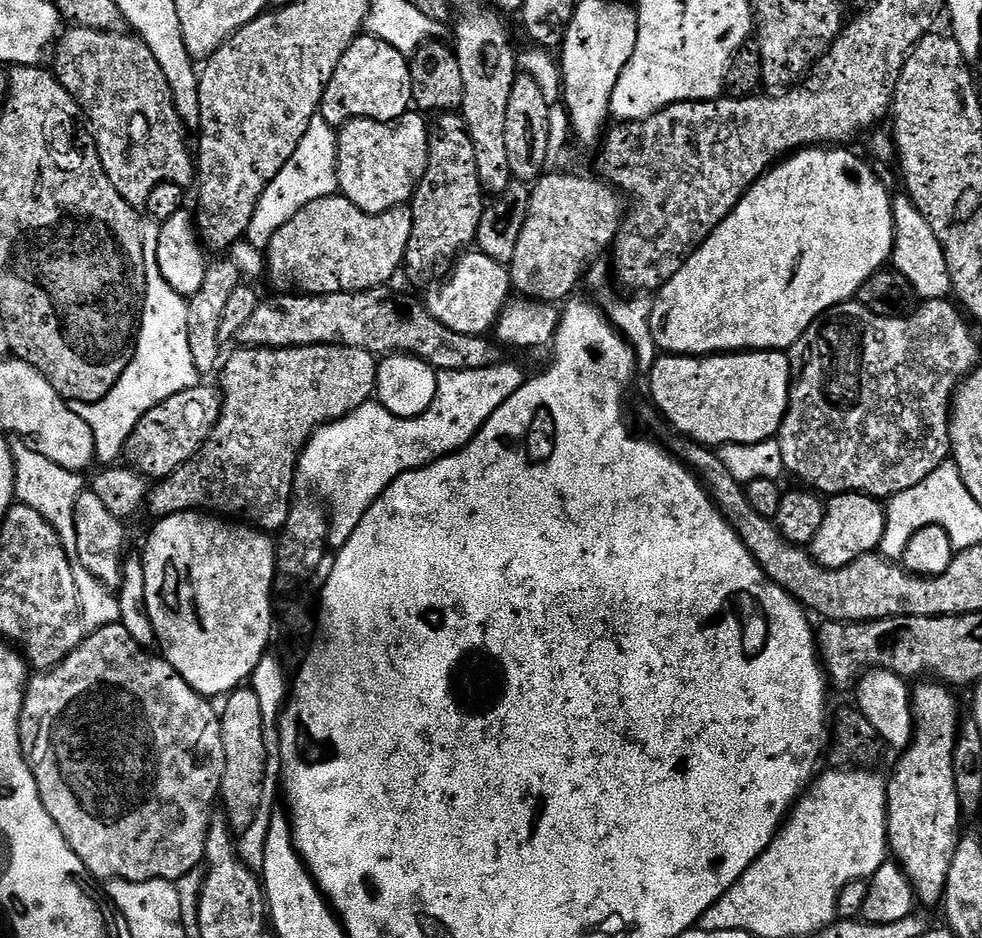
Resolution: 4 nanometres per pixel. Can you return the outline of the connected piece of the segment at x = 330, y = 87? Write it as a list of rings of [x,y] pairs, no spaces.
[[[361,34],[342,54],[338,70],[330,78],[320,103],[319,116],[333,126],[343,126],[349,120],[381,120],[390,122],[402,118],[412,104],[409,57],[376,36]]]

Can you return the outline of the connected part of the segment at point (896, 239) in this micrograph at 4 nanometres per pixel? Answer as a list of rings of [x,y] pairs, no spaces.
[[[907,194],[897,195],[892,201],[892,255],[890,264],[916,291],[921,301],[942,300],[953,295],[950,270],[946,266],[946,254],[930,230],[930,222],[914,206]]]

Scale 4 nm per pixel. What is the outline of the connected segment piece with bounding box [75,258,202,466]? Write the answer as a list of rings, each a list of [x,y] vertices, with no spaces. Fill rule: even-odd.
[[[154,258],[145,259],[144,262],[144,302],[138,321],[138,335],[134,341],[134,351],[132,360],[126,366],[122,378],[102,398],[93,404],[75,405],[76,413],[90,426],[94,436],[94,450],[96,460],[101,465],[112,466],[117,463],[124,455],[124,447],[138,422],[154,406],[166,402],[166,398],[174,398],[174,394],[182,394],[182,390],[190,390],[201,383],[202,375],[195,368],[194,360],[190,354],[189,335],[187,334],[187,308],[188,300],[180,296],[162,278],[162,272],[158,270],[158,262]]]

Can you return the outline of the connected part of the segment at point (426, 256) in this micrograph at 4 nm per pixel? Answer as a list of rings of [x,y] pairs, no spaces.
[[[437,115],[428,126],[428,165],[410,201],[412,229],[403,262],[406,272],[408,268],[410,275],[428,280],[444,267],[445,271],[475,241],[485,203],[486,193],[478,182],[474,146],[463,115]]]

